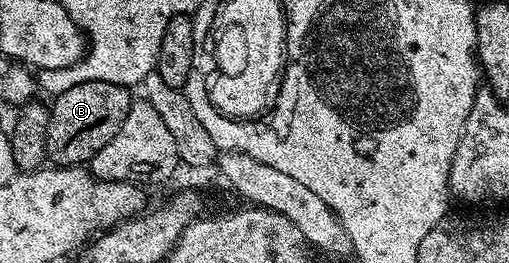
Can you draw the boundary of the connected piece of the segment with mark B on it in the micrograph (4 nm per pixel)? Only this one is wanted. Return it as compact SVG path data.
M86 81L55 96L50 103L47 158L57 167L91 164L98 149L110 145L110 137L114 137L114 133L122 129L122 121L126 121L126 113L130 113L132 102L134 95L129 88L112 85L110 81Z

